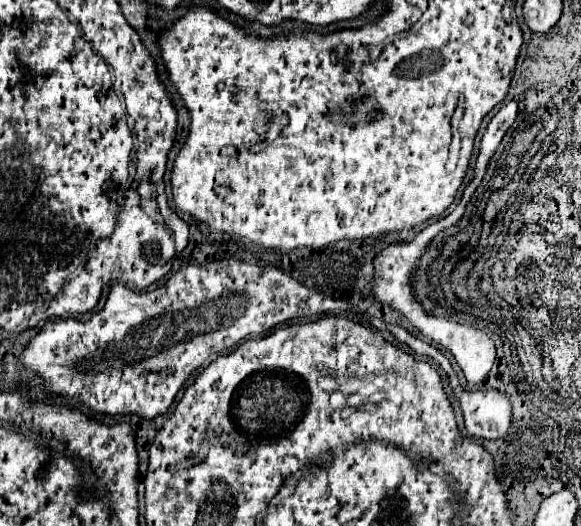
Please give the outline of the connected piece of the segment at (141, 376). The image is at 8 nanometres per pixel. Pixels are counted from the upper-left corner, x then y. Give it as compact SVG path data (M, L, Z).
M229 258L214 259L202 265L192 262L155 291L135 293L125 285L115 285L103 311L95 313L85 323L75 319L47 323L21 353L19 361L39 373L45 383L49 383L51 393L63 393L79 399L95 413L135 413L139 417L145 415L145 419L153 419L169 409L177 391L193 369L199 369L207 359L213 359L215 353L231 349L247 335L263 335L277 323L347 309L349 305L343 299L325 297L313 289L307 289L275 265Z

